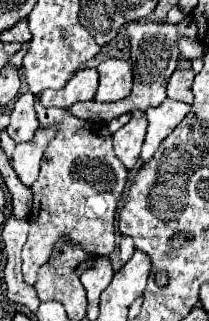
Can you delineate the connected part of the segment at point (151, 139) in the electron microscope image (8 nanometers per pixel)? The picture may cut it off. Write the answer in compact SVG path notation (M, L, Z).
M165 99L159 107L151 107L145 111L145 117L149 121L145 145L141 149L141 159L149 161L153 153L157 151L159 143L181 123L181 119L189 113L189 105L183 105L181 101Z

